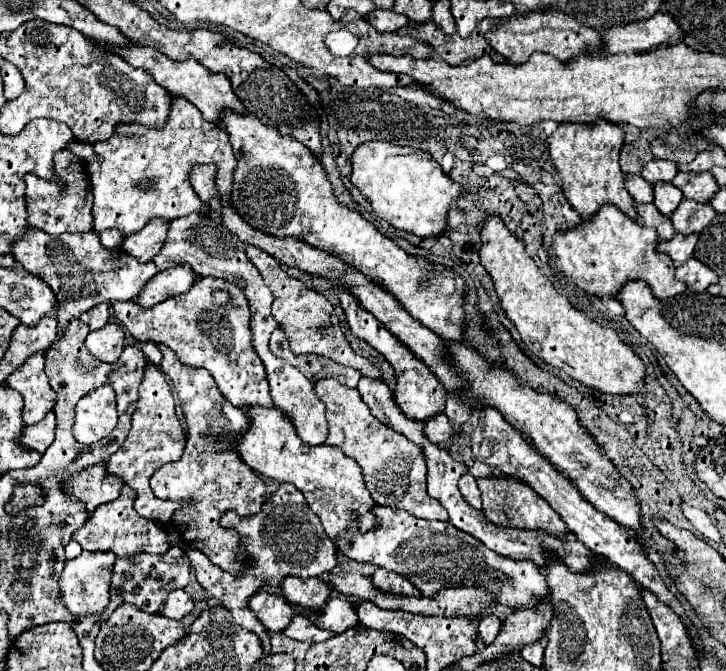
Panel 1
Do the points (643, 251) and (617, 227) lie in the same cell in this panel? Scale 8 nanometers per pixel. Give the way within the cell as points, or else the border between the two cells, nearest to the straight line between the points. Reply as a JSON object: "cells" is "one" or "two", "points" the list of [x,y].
{"cells":"one","points":[[629,239]]}

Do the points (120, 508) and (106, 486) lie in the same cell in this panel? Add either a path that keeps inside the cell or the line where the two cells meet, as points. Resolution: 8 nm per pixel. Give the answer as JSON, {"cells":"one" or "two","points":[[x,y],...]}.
{"cells":"two","points":[[89,515],[93,514],[93,511],[99,505],[117,499],[117,497],[119,497],[119,495],[121,494],[121,489],[124,484]]}

